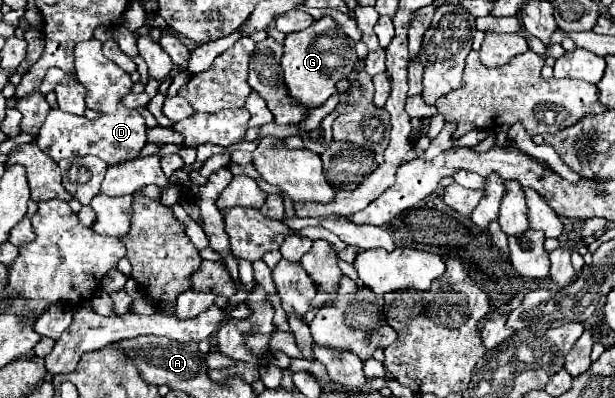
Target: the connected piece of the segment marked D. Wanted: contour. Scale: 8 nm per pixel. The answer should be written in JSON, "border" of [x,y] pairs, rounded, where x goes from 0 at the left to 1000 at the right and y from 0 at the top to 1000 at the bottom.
{"border":[[[158,98],[132,103],[122,113],[122,183],[125,183],[125,198],[141,224],[141,269],[158,274],[167,289],[164,299],[145,302],[138,291],[83,274],[60,344],[60,364],[67,369],[70,384],[76,384],[89,405],[154,389],[167,399],[171,410],[187,415],[187,410],[220,394],[236,364],[236,299],[223,279],[203,274],[193,259],[193,249],[210,234],[210,219],[216,214],[216,204],[210,183],[203,183],[193,163],[187,163],[164,133],[164,113],[167,108]]]}

